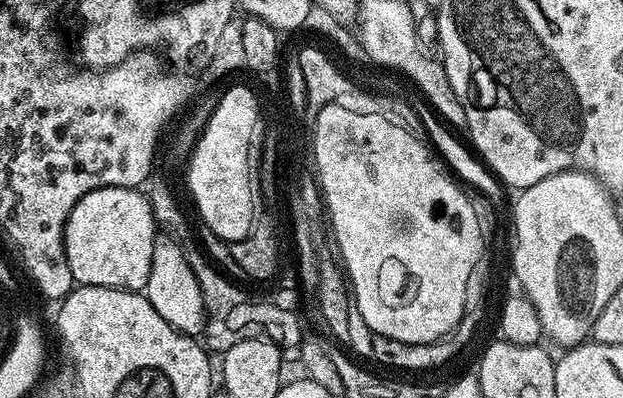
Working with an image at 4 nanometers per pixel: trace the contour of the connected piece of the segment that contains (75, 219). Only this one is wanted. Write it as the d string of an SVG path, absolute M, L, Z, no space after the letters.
M101 186L87 192L71 212L65 225L67 264L71 264L74 283L82 286L114 286L116 290L144 291L151 272L153 242L159 237L159 227L153 217L148 198L132 186Z

